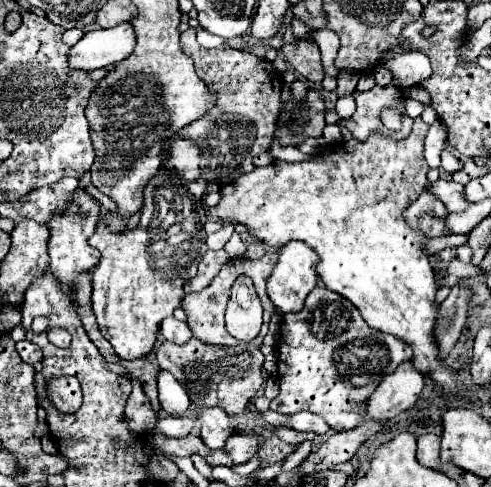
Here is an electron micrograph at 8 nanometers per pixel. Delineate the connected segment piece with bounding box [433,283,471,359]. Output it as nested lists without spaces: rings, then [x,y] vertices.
[[[461,283],[451,289],[449,297],[439,307],[439,315],[437,315],[433,333],[435,333],[435,343],[439,345],[441,359],[445,359],[451,353],[453,345],[461,337],[461,331],[463,331],[465,319],[467,319],[469,297],[471,297],[471,291]]]

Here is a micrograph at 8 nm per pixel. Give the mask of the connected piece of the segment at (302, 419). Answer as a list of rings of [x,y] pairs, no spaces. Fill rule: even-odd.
[[[299,411],[295,415],[289,415],[285,423],[281,425],[261,425],[265,429],[275,429],[275,427],[285,427],[285,429],[293,429],[293,431],[313,431],[317,435],[325,435],[329,431],[329,425],[315,413],[309,411]]]

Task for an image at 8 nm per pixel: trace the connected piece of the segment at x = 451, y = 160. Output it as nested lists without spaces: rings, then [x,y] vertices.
[[[443,151],[443,155],[441,155],[441,167],[447,173],[455,173],[455,171],[461,171],[463,169],[463,163],[451,151]]]

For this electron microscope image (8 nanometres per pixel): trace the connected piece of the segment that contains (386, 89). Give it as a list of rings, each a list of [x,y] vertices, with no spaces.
[[[394,82],[387,86],[375,86],[366,92],[355,90],[352,94],[356,103],[355,115],[347,121],[341,121],[339,125],[347,127],[357,141],[365,141],[371,133],[381,133],[395,141],[405,139],[411,133],[412,118],[403,116],[401,131],[389,131],[383,127],[379,114],[381,109],[398,104],[401,94],[401,89]]]

